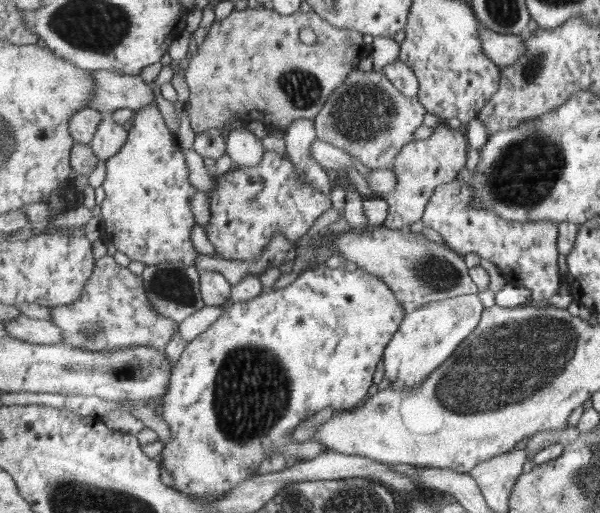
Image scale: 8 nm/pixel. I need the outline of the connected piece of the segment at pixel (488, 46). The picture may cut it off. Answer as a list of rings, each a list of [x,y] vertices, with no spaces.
[[[481,25],[479,37],[483,41],[483,51],[499,67],[515,65],[519,58],[527,52],[525,49],[526,35],[503,35]]]

